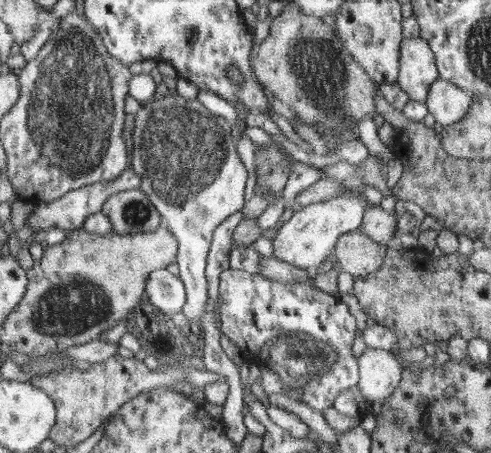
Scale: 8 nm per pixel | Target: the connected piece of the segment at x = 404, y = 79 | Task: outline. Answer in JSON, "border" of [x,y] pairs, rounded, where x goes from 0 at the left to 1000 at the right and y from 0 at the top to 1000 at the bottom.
{"border":[[[859,82],[825,84],[819,97],[815,161],[807,181],[835,219],[868,225],[878,188],[894,177],[888,121]]]}

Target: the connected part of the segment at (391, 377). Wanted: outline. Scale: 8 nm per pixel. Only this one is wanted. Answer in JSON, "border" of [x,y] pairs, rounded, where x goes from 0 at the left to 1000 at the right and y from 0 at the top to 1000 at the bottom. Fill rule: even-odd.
{"border":[[[749,768],[733,788],[733,857],[754,885],[786,883],[819,839],[819,808],[794,773]]]}

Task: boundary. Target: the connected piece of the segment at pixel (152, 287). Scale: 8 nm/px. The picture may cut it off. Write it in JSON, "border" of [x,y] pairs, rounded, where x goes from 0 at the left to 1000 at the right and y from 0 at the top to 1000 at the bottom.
{"border":[[[322,594],[308,605],[299,649],[308,667],[344,698],[375,689],[383,667],[375,616],[340,594]]]}

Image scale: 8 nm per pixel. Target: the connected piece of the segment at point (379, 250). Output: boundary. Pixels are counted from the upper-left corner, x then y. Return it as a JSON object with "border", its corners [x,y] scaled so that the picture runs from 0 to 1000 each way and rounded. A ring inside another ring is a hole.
{"border":[[[737,506],[705,514],[692,530],[682,563],[690,594],[721,616],[770,600],[786,581],[794,547],[739,512]]]}

